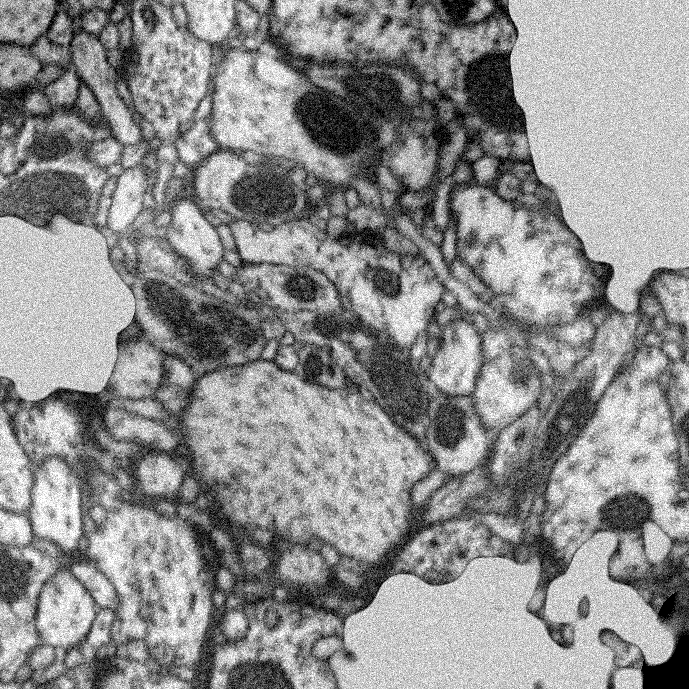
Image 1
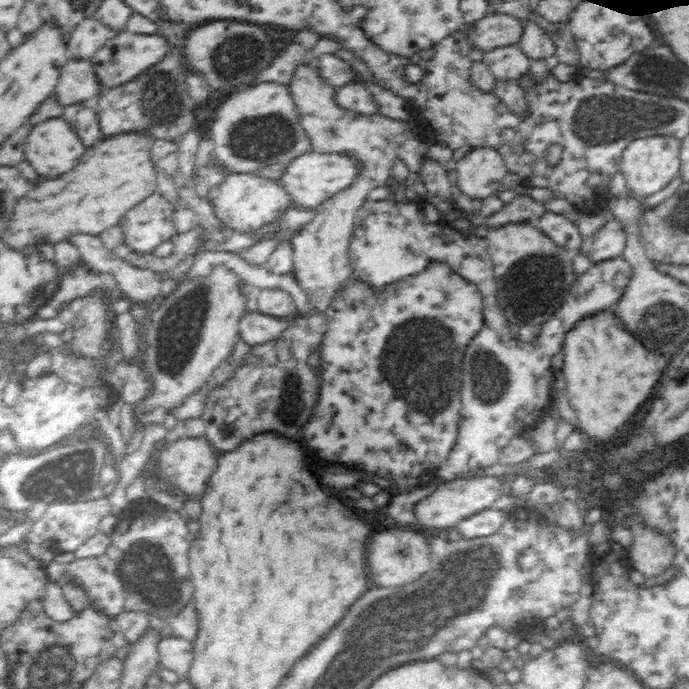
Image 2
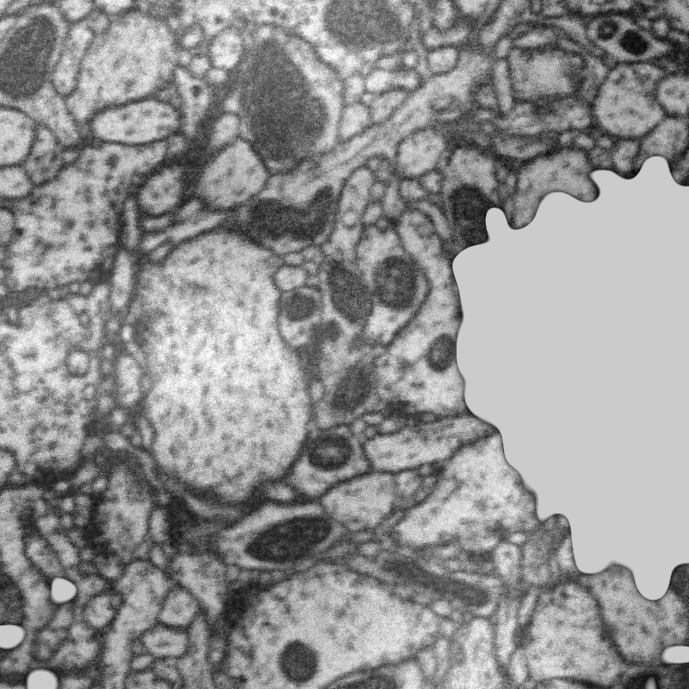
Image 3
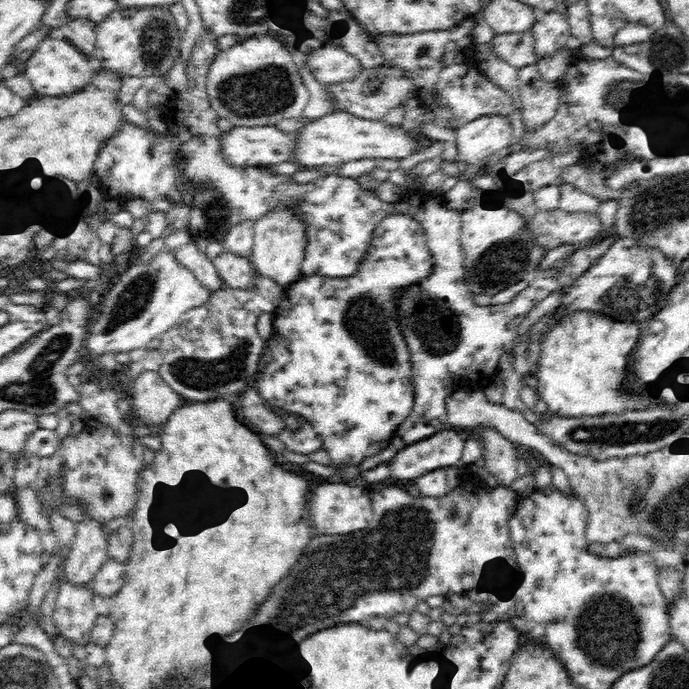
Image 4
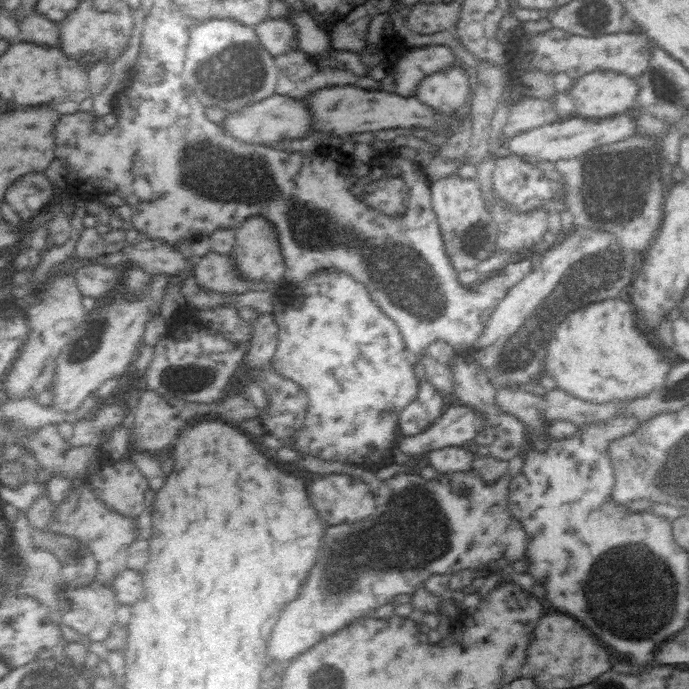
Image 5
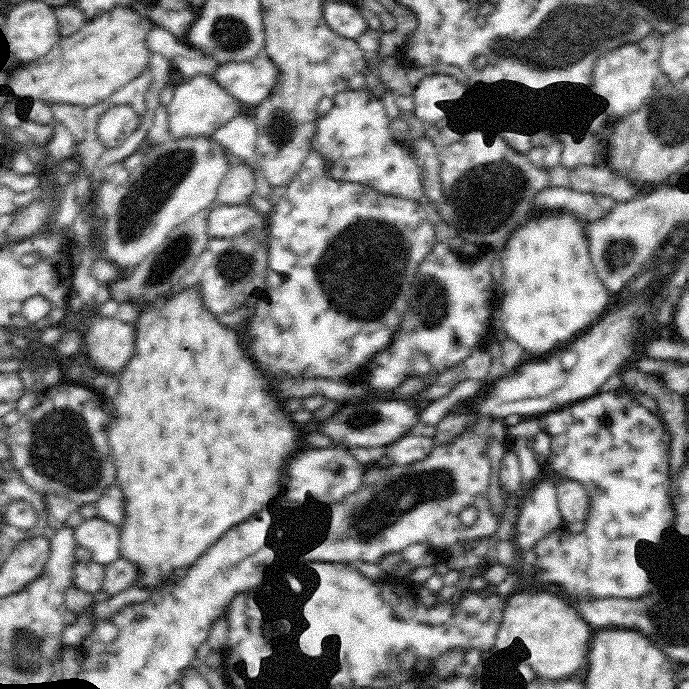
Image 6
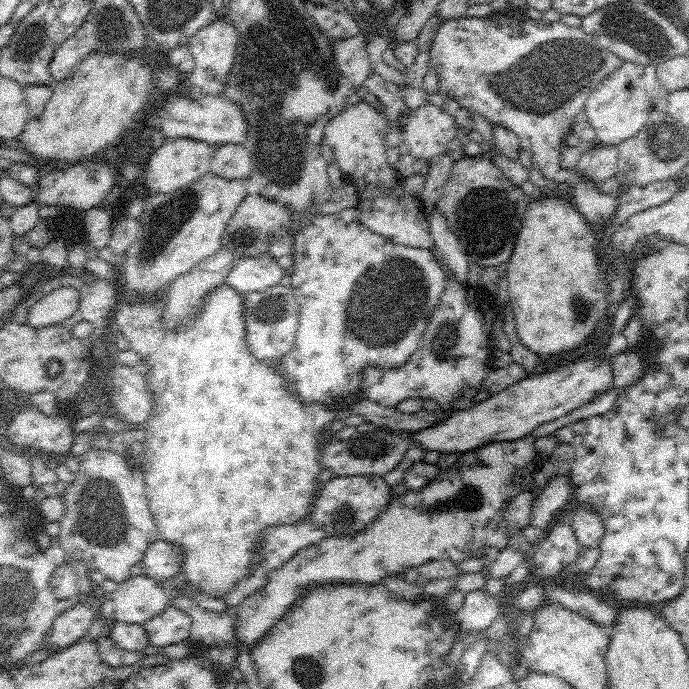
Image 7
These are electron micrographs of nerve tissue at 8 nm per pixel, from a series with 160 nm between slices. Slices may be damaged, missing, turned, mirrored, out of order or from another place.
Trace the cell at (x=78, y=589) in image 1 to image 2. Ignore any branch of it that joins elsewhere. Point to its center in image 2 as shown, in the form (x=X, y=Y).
(x=54, y=148)

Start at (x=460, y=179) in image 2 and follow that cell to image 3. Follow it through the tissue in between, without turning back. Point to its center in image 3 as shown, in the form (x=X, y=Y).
(x=418, y=155)

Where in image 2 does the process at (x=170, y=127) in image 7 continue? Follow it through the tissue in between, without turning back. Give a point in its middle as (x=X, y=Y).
(x=312, y=179)

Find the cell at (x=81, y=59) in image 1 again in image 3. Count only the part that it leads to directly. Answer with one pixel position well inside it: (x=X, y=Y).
(x=297, y=209)

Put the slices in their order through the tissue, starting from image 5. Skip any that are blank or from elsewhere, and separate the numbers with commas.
5, 4, 2, 6, 7, 3, 1

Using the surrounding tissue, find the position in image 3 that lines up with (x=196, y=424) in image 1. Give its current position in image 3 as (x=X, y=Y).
(x=206, y=224)

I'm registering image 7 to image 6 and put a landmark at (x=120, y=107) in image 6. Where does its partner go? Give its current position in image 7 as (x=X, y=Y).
(x=104, y=162)

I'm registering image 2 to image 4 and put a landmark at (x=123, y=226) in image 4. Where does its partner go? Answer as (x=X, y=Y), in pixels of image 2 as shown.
(x=144, y=282)

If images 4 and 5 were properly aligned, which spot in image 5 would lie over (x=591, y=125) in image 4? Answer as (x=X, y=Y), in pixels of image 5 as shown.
(x=538, y=92)

